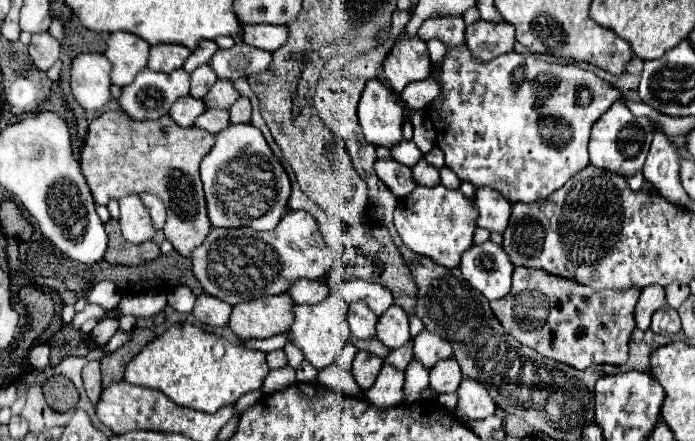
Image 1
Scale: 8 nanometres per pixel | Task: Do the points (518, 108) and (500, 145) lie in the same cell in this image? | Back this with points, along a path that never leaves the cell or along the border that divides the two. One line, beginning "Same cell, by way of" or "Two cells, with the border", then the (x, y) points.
Same cell, by way of (503, 140)

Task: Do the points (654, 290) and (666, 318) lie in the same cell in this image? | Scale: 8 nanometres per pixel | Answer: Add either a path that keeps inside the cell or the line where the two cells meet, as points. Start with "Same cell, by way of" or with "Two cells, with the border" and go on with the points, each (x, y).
Two cells, with the border (651, 328), (653, 315), (657, 311), (660, 311), (661, 309), (664, 309), (666, 306), (668, 306)

